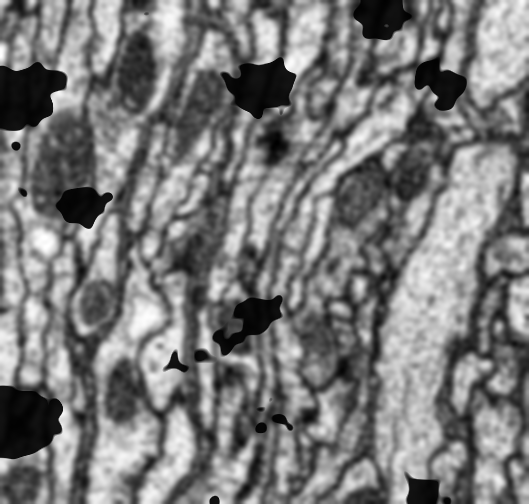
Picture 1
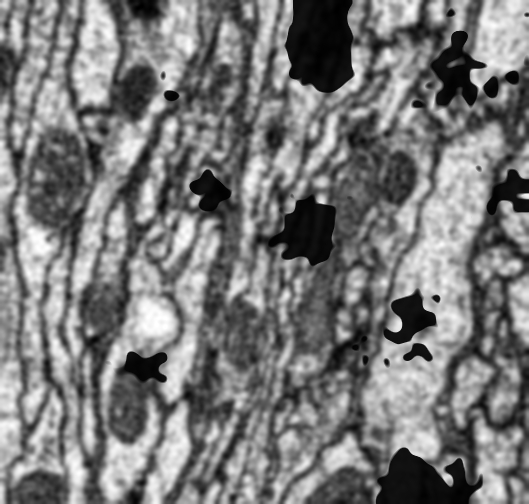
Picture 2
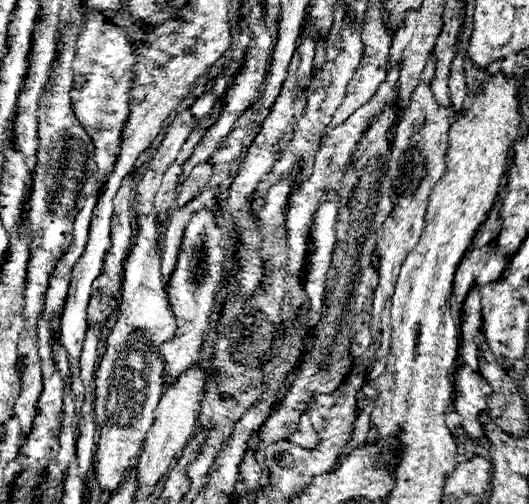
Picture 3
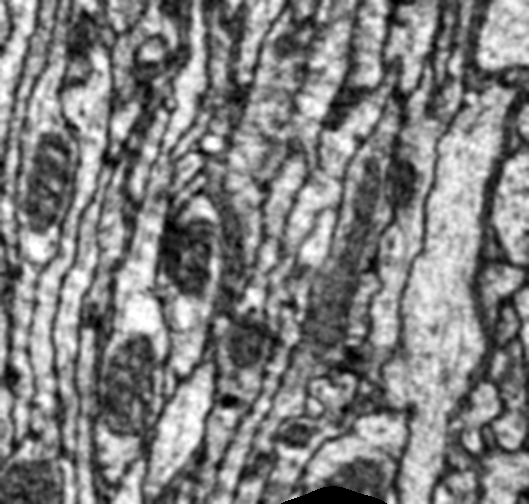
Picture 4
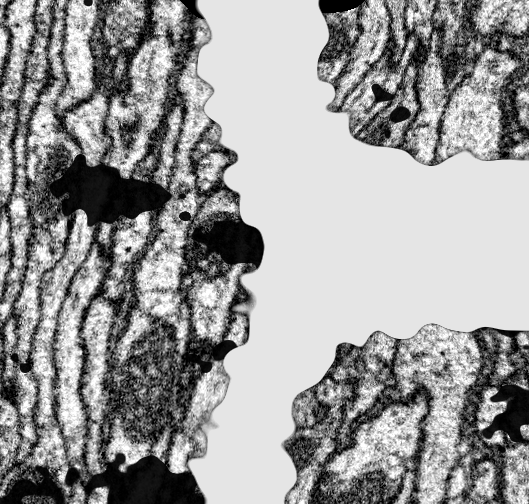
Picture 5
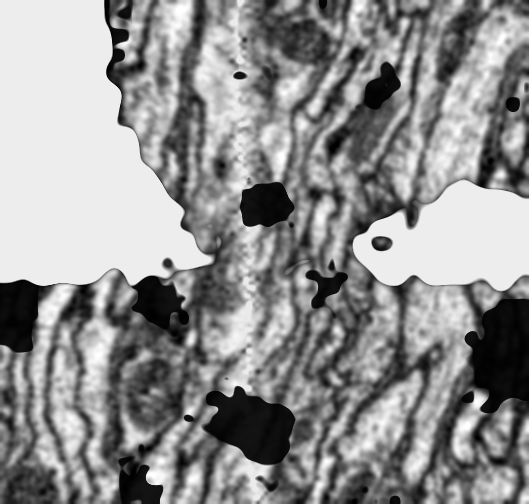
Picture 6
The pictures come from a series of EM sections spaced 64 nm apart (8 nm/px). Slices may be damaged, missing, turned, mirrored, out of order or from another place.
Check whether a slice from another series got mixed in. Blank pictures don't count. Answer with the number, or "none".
none

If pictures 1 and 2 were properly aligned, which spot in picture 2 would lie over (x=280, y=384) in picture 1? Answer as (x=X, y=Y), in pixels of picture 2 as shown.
(x=270, y=383)

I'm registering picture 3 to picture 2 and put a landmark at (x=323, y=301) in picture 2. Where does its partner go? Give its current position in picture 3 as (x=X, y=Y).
(x=342, y=312)

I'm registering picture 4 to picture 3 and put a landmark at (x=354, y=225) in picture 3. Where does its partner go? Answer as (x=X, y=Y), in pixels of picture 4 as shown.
(x=354, y=232)

